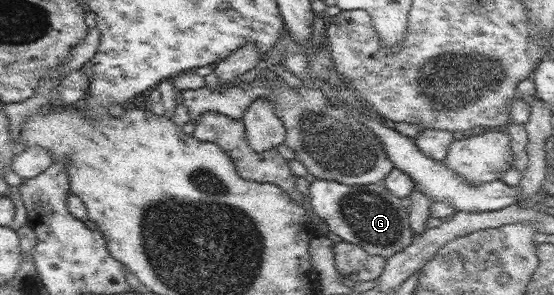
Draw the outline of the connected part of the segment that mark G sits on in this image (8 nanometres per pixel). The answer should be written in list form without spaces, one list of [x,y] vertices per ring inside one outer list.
[[[316,178],[309,185],[308,199],[314,213],[328,224],[332,233],[339,235],[343,241],[360,246],[370,255],[388,259],[412,243],[414,233],[409,222],[409,209],[402,206],[401,198],[388,191],[382,183],[346,185]]]

